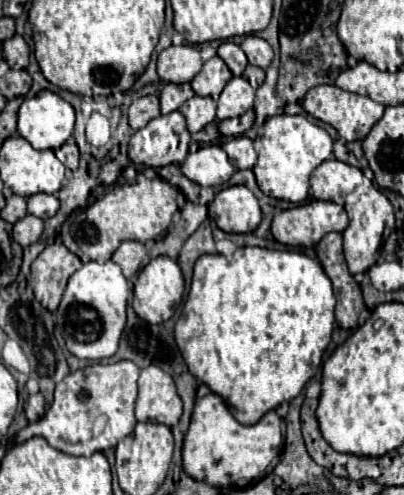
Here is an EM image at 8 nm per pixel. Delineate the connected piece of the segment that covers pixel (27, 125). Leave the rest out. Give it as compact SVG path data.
M50 90L26 98L18 110L18 134L32 144L34 150L58 150L74 132L74 108Z

